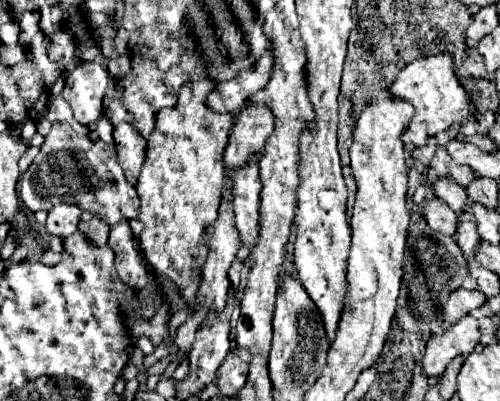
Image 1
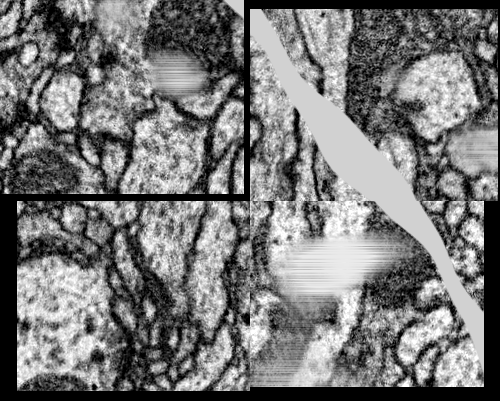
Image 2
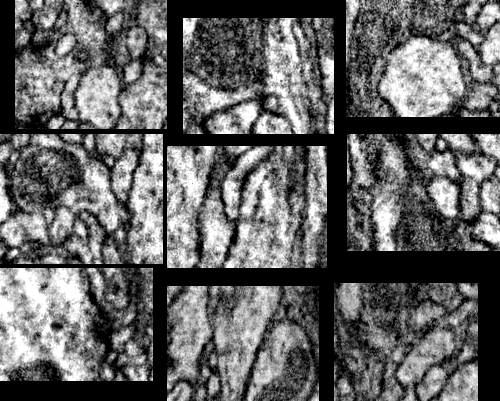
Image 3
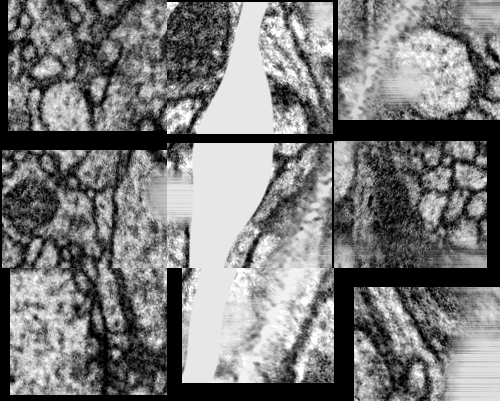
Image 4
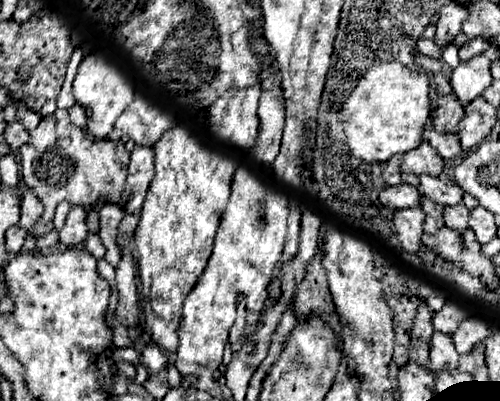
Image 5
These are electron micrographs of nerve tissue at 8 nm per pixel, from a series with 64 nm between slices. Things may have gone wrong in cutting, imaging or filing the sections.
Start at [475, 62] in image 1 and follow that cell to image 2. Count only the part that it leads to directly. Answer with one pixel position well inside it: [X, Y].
[488, 51]

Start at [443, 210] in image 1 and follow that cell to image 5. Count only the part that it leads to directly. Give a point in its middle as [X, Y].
[409, 222]

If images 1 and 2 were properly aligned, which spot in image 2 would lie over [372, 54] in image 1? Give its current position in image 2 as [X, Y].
[383, 55]

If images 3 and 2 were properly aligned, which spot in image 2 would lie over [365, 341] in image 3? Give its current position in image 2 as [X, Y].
[362, 317]

